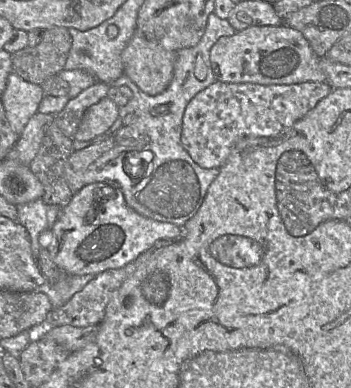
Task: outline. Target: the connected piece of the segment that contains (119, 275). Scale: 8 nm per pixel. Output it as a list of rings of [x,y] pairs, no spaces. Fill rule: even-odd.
[[[158,240],[150,249],[140,254],[134,261],[128,263],[124,267],[109,269],[95,275],[94,278],[89,281],[81,291],[75,293],[66,304],[59,308],[52,309],[44,321],[47,321],[53,327],[58,327],[61,325],[87,327],[100,324],[100,322],[104,319],[106,306],[112,297],[113,292],[117,290],[123,284],[123,282],[130,277],[144,262],[148,261],[156,251],[170,245],[174,241],[176,240]]]

